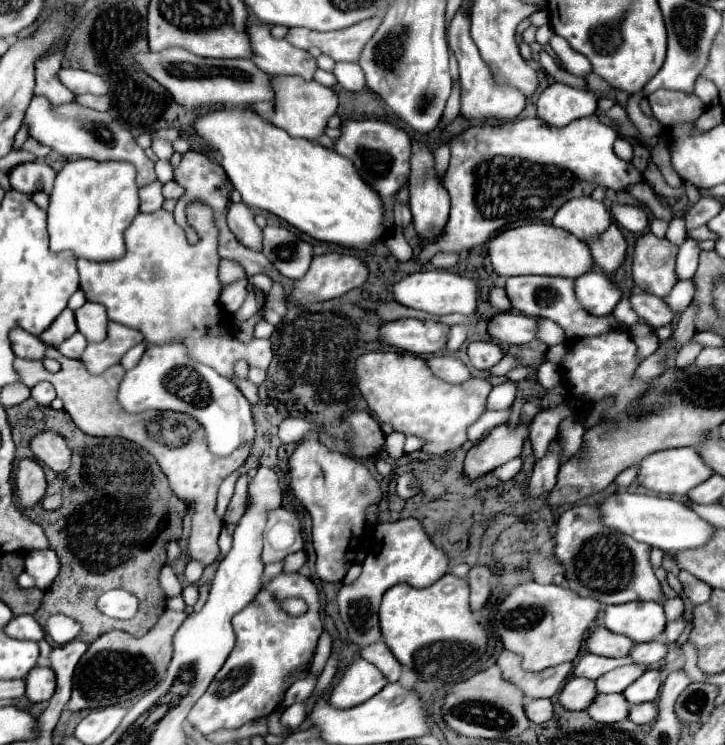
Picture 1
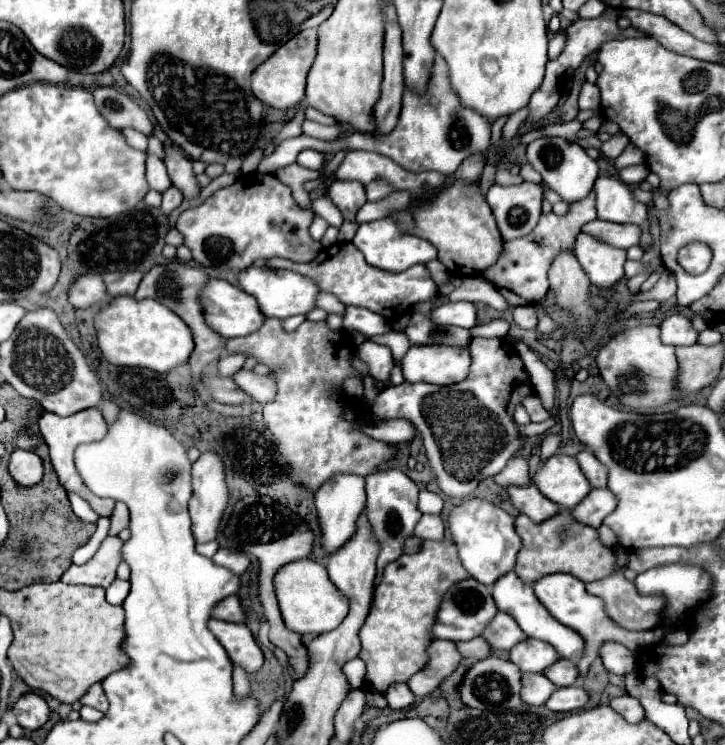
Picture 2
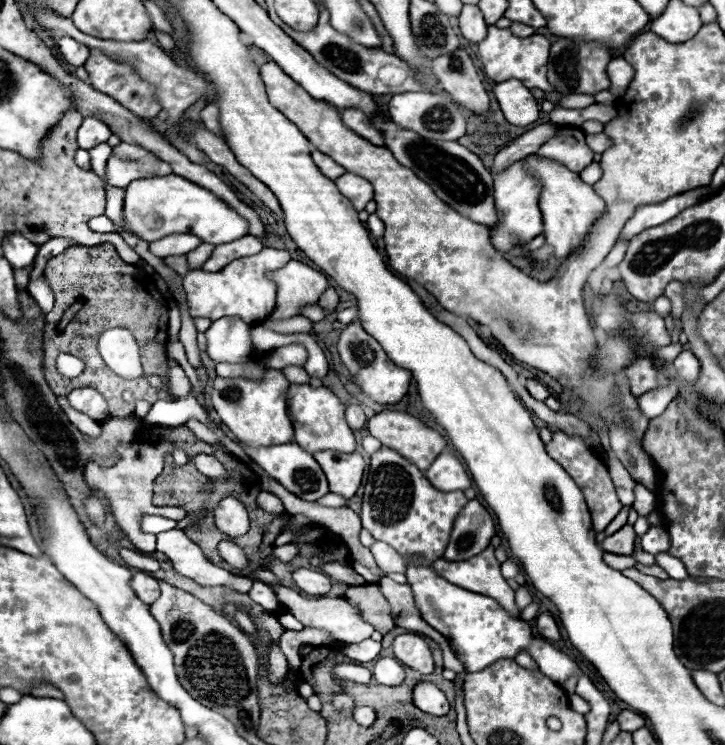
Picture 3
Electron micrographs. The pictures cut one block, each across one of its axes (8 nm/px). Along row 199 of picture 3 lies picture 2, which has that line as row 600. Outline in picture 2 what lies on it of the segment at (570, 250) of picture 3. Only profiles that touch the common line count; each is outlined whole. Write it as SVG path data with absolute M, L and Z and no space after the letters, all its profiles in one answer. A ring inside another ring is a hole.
M550 574L550 576L544 576L540 580L534 582L534 594L538 596L538 600L546 606L546 610L558 620L562 622L564 626L570 626L574 628L576 632L580 632L586 640L586 648L584 648L584 656L580 658L578 662L578 670L580 670L580 678L582 680L588 672L588 666L594 662L594 658L598 656L598 648L602 642L606 640L614 640L614 642L620 642L624 644L626 648L630 648L632 652L638 652L640 648L644 646L650 646L650 644L656 644L656 642L668 642L672 646L678 646L678 644L684 644L688 640L688 626L678 626L678 628L656 628L656 630L650 630L650 632L628 632L628 630L622 630L618 628L606 614L604 614L604 606L602 606L602 600L588 594L586 588L584 588L584 582L580 582L576 576L572 574Z

